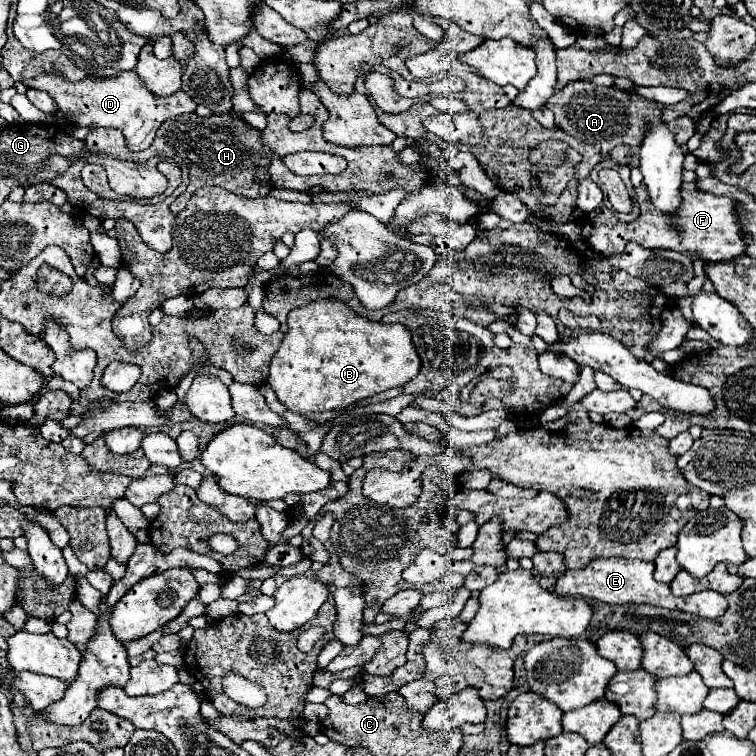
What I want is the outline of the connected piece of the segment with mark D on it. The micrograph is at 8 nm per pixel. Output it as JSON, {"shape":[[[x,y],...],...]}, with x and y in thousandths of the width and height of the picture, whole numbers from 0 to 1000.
{"shape":[[[67,97],[67,99],[52,99],[46,104],[36,104],[30,110],[36,115],[49,115],[49,118],[65,120],[70,126],[70,131],[75,134],[78,147],[94,152],[94,160],[102,168],[118,165],[118,168],[160,171],[165,176],[168,194],[173,200],[194,197],[200,192],[200,184],[205,181],[205,173],[213,168],[216,160],[242,152],[242,149],[255,149],[261,144],[255,131],[242,120],[234,120],[221,128],[202,126],[181,97],[160,97],[152,104],[118,104],[115,102],[102,110],[89,107],[78,97]]]}

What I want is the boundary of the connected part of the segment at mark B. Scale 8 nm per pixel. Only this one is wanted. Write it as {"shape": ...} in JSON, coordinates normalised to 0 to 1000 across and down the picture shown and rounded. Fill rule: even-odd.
{"shape":[[[419,398],[417,403],[403,403],[390,409],[380,422],[382,438],[377,440],[369,462],[364,464],[358,483],[356,483],[356,501],[353,507],[366,520],[366,528],[380,538],[385,546],[409,549],[409,546],[427,546],[438,541],[451,541],[478,528],[493,525],[504,517],[517,512],[530,512],[541,501],[554,493],[557,478],[552,472],[552,462],[544,454],[541,438],[533,430],[517,427],[493,427],[464,409],[456,409],[448,398]]]}

